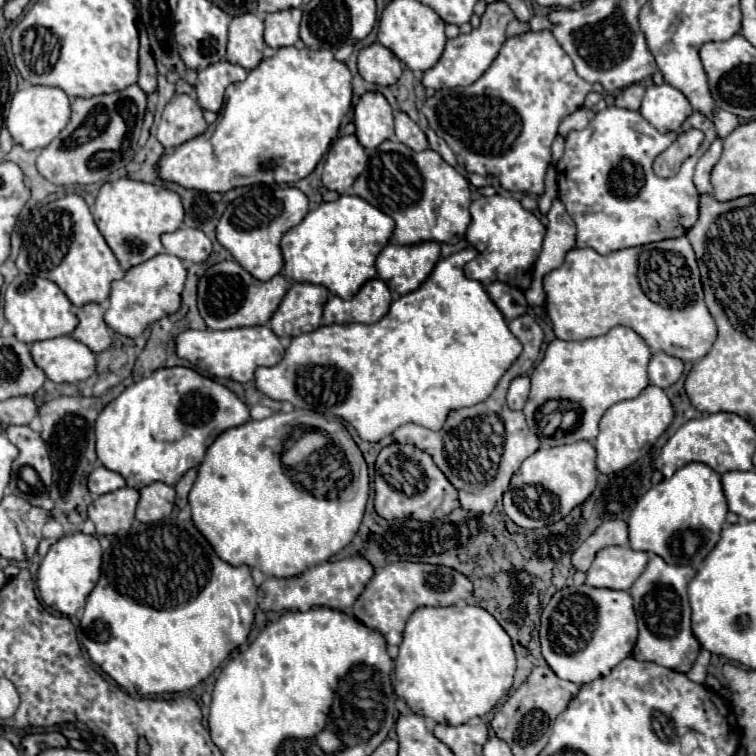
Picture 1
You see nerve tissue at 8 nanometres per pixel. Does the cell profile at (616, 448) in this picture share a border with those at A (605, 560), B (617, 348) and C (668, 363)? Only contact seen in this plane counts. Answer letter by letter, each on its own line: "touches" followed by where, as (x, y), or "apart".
A: apart
B: touches (612, 405)
C: touches (658, 386)

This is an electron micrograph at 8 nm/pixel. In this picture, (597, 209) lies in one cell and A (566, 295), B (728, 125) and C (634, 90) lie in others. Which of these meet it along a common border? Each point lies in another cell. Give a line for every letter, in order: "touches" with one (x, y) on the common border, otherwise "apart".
A: touches (627, 247)
B: touches (714, 127)
C: touches (626, 108)

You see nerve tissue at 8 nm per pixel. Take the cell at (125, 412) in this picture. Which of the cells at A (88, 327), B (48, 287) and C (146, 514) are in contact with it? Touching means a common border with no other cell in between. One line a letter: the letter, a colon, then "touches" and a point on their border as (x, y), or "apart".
A: apart
B: apart
C: touches (157, 481)

